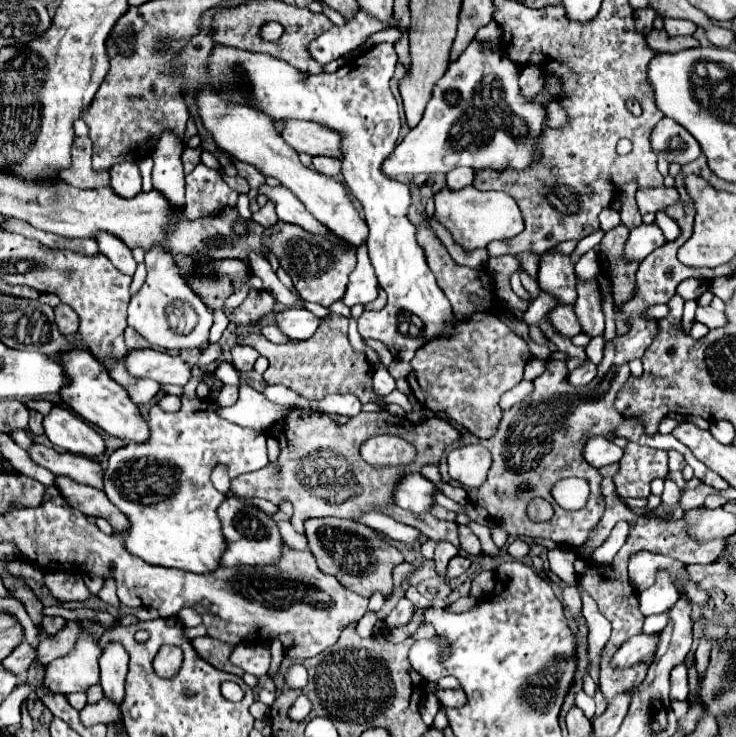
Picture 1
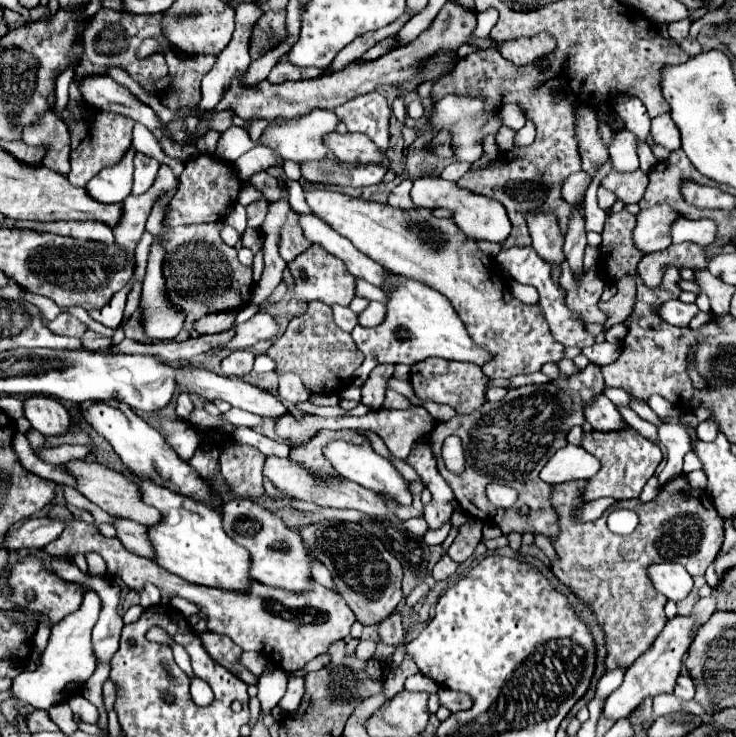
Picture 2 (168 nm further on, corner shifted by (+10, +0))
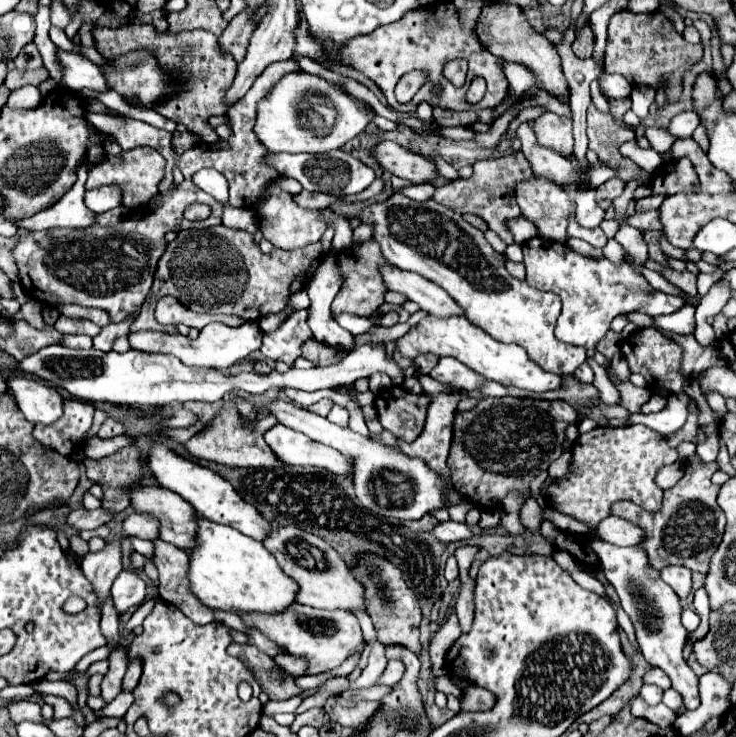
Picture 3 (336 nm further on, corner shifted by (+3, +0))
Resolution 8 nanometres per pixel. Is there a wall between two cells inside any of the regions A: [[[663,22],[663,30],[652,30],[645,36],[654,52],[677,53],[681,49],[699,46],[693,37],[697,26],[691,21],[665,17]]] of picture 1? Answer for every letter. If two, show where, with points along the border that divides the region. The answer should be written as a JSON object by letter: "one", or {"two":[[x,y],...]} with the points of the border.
{"A":{"two":[[662,30],[671,35],[692,36]]}}

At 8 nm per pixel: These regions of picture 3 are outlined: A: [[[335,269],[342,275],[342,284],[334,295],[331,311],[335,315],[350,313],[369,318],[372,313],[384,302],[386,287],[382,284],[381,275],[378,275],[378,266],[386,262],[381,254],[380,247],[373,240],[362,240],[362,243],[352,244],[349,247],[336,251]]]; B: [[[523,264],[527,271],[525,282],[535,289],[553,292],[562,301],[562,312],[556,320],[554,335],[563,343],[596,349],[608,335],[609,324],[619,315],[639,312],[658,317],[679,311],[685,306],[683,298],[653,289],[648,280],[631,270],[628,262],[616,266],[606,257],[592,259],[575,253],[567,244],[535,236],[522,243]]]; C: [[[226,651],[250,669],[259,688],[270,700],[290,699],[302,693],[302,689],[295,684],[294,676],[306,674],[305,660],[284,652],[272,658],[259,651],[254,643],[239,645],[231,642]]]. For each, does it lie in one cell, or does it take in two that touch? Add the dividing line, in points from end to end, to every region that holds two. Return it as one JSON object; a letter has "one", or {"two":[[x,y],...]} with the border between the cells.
{"A":"one","B":"one","C":{"two":[[273,658],[272,660],[278,668],[293,676]]}}

